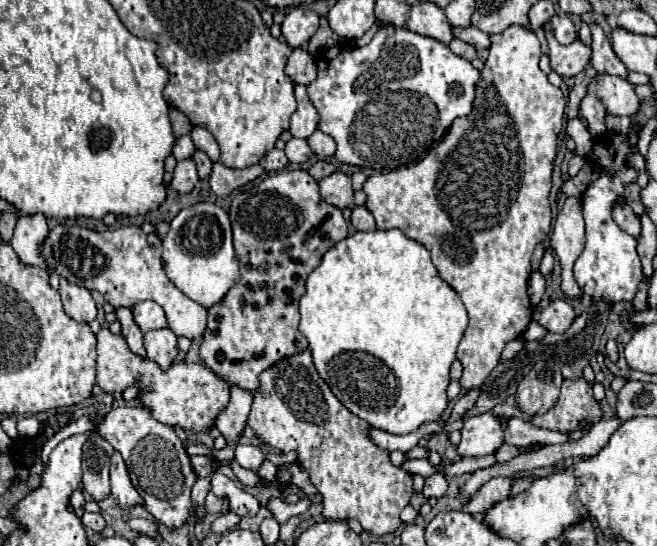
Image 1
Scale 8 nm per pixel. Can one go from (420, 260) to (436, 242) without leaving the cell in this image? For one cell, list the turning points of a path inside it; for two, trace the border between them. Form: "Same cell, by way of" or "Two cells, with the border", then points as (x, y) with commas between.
Two cells, with the border (377, 229), (401, 230), (407, 238), (423, 244), (429, 251), (431, 260), (439, 271), (439, 276), (449, 283), (449, 286), (457, 292), (460, 298)

